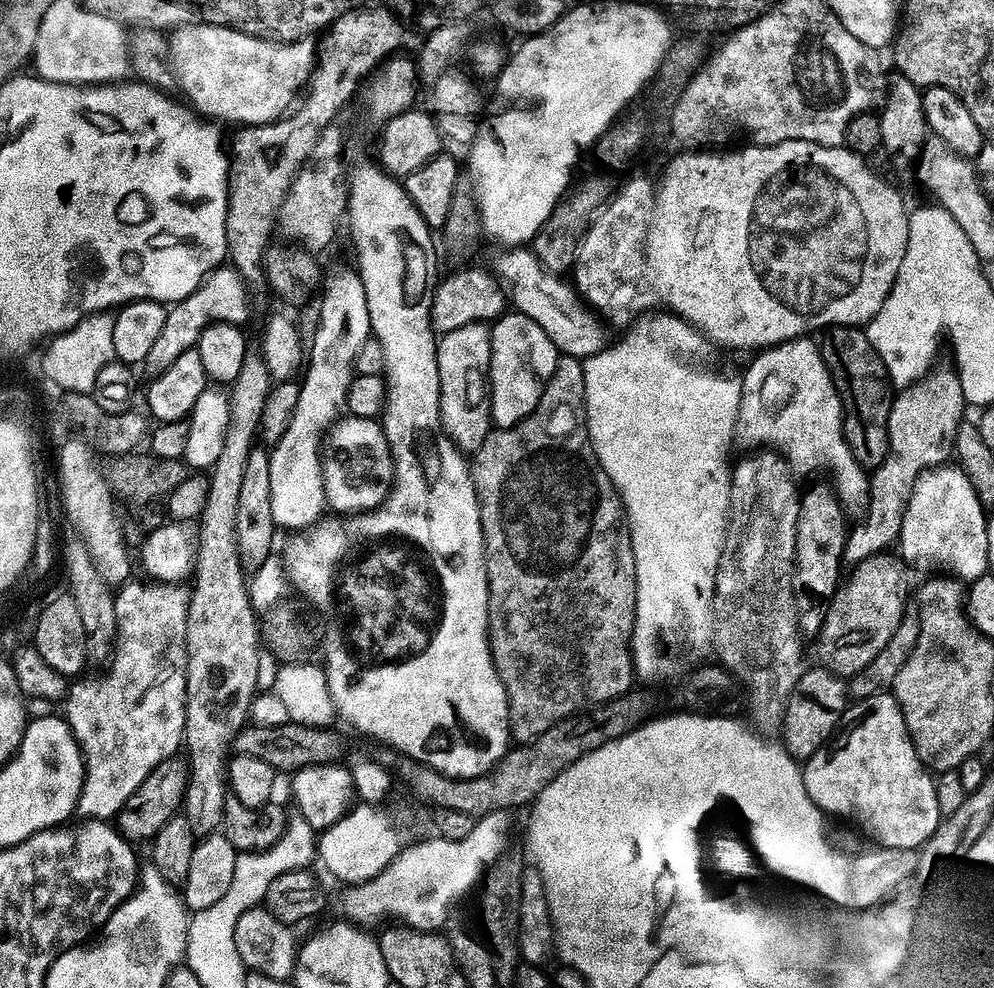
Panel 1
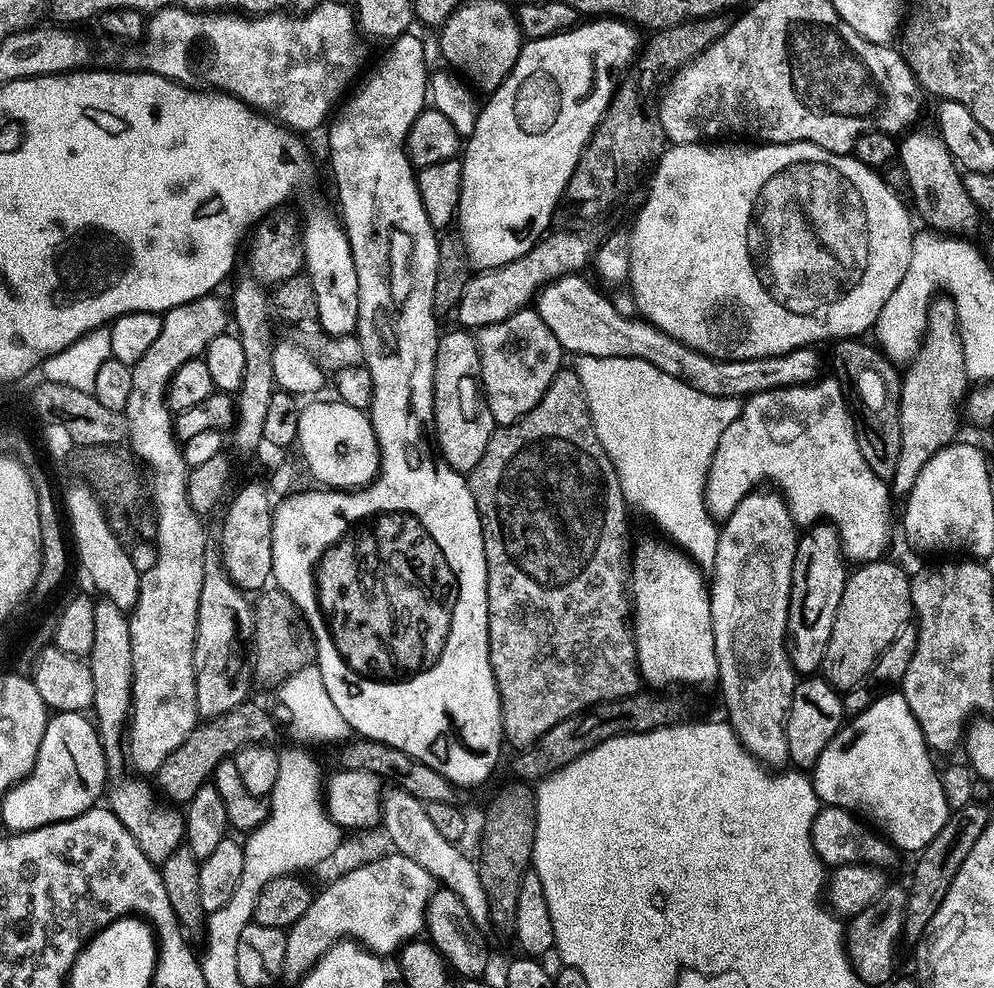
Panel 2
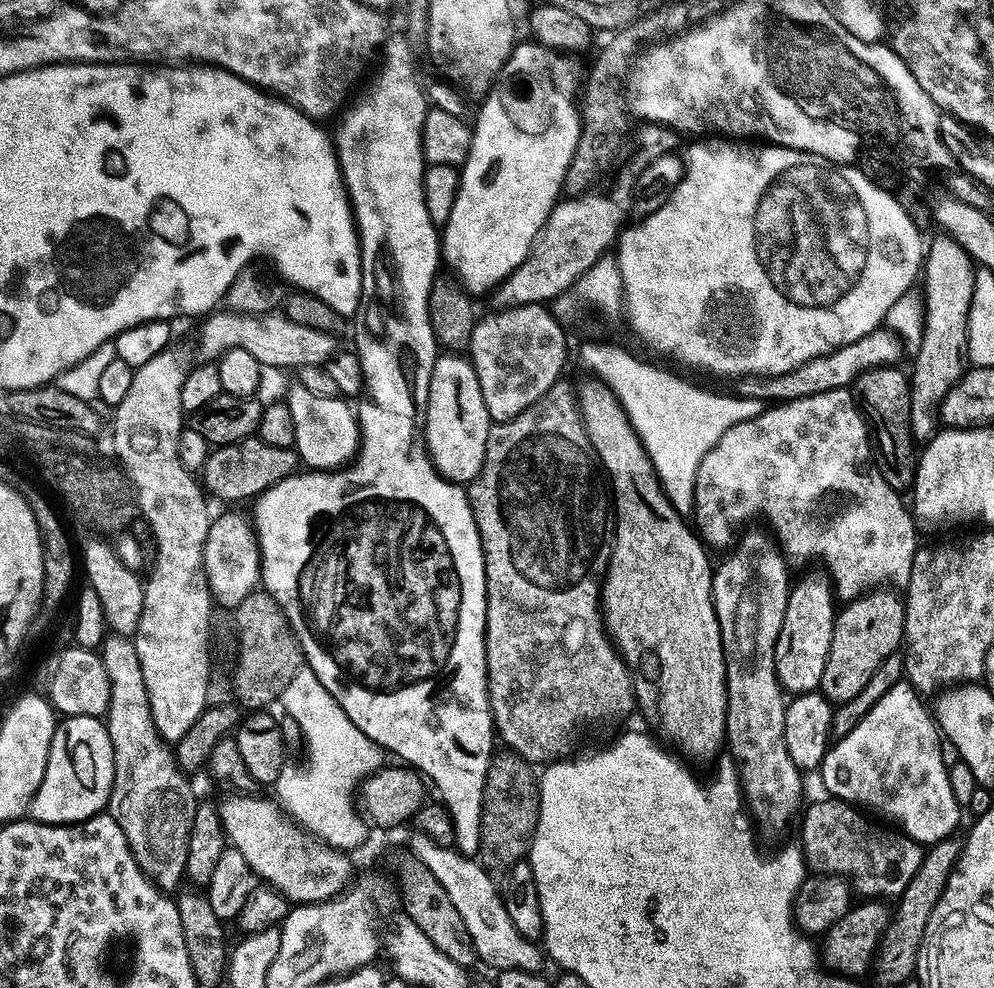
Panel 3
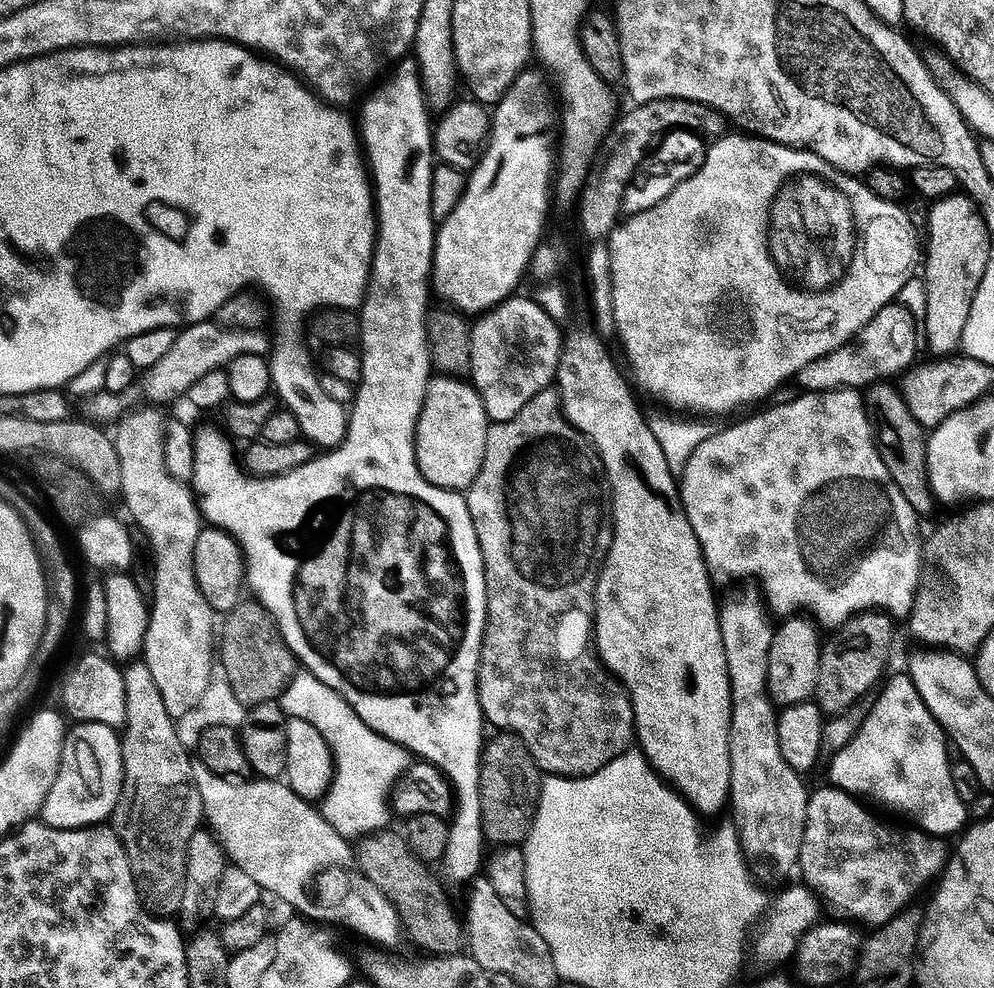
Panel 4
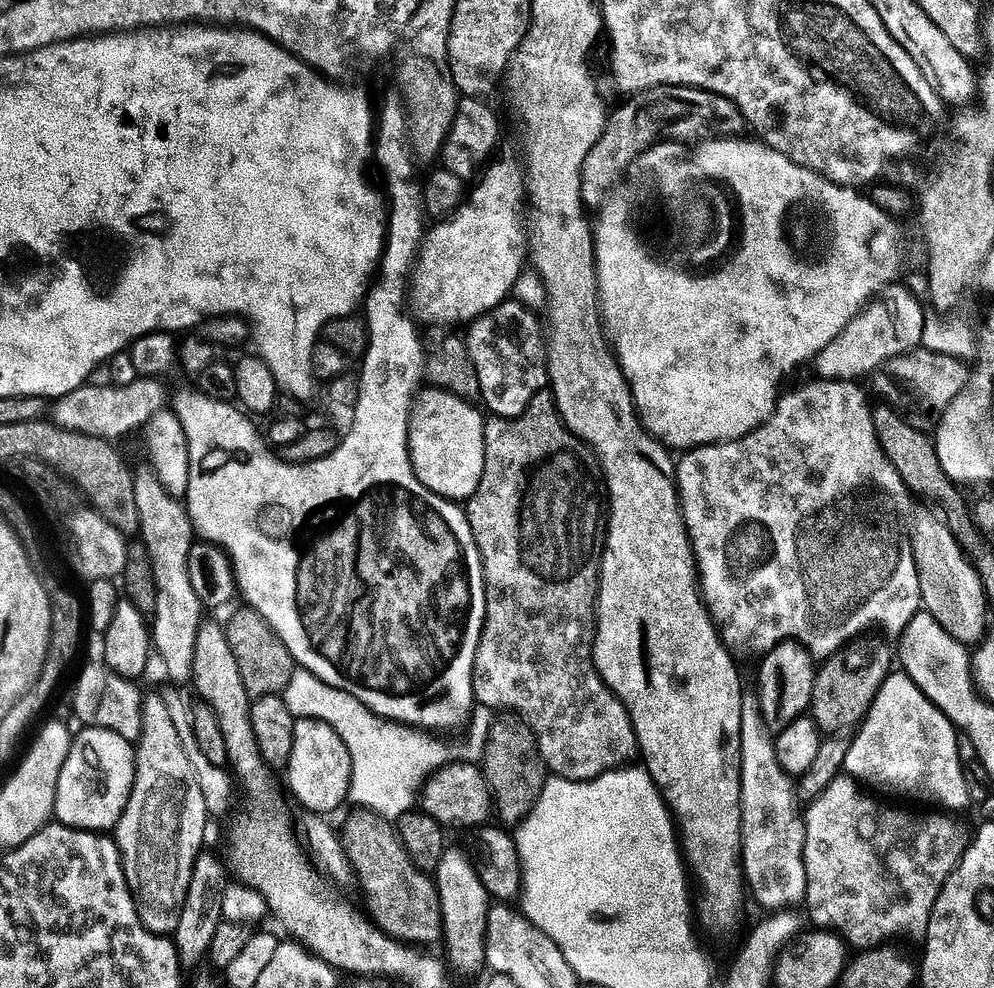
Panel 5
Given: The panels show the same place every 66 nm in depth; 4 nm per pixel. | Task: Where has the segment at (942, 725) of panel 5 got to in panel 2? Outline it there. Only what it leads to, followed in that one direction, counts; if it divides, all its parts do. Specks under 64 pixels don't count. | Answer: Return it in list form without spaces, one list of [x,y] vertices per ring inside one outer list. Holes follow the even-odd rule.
[[[903,694],[882,696],[874,702],[874,706],[870,706],[870,710],[841,728],[834,742],[822,750],[822,758],[814,769],[816,797],[821,805],[829,808],[847,808],[853,814],[873,816],[878,823],[884,824],[887,839],[901,853],[919,854],[930,846],[930,842],[934,842],[934,838],[938,838],[938,834],[942,834],[954,815],[940,781],[941,769],[936,769],[932,759],[934,753],[922,734],[922,726],[918,726],[918,718],[914,718],[914,710],[910,710],[910,702],[906,702]]]

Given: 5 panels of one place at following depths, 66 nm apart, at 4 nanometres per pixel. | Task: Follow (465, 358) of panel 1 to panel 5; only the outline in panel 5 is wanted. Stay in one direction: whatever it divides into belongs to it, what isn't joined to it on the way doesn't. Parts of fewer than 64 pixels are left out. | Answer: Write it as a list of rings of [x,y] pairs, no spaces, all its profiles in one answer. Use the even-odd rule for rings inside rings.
[[[433,386],[425,387],[413,403],[412,417],[408,419],[408,453],[412,469],[431,492],[444,500],[467,502],[482,482],[486,462],[486,416],[475,407],[473,401]]]

